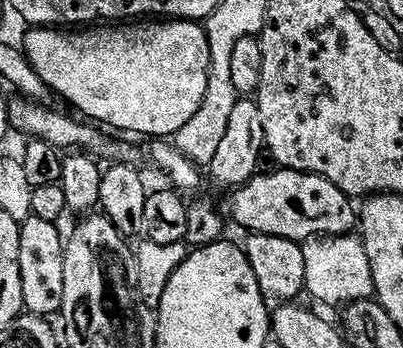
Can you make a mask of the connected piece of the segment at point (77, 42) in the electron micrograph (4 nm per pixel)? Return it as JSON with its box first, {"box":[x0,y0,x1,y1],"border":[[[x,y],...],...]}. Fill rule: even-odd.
{"box":[23,21,209,137],"border":[[[133,21],[128,25],[101,25],[96,29],[34,26],[25,35],[23,50],[35,73],[64,102],[66,99],[71,106],[78,107],[86,120],[117,131],[134,131],[137,135],[173,137],[199,113],[209,84],[209,37],[197,21]]]}

